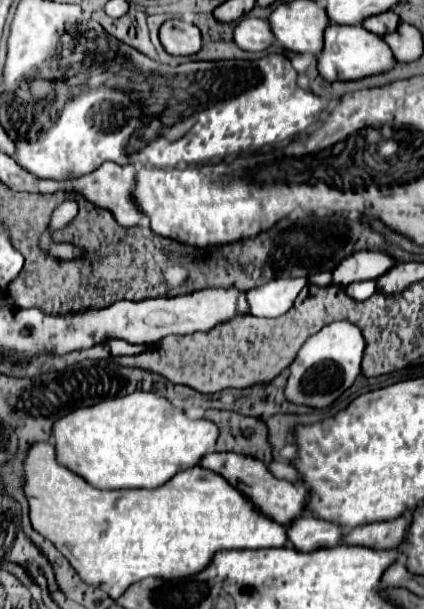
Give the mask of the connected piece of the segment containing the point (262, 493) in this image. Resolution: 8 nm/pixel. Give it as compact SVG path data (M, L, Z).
M208 452L208 456L204 456L204 460L200 460L200 466L214 470L214 472L222 472L222 476L228 480L228 484L240 488L244 492L244 496L248 496L248 500L252 500L252 504L256 504L256 508L260 508L260 512L264 512L264 516L272 516L272 520L276 520L284 526L290 524L304 510L304 504L308 498L308 488L304 488L304 484L292 484L292 482L274 478L272 472L260 460L254 460L250 456L232 454L232 452Z

